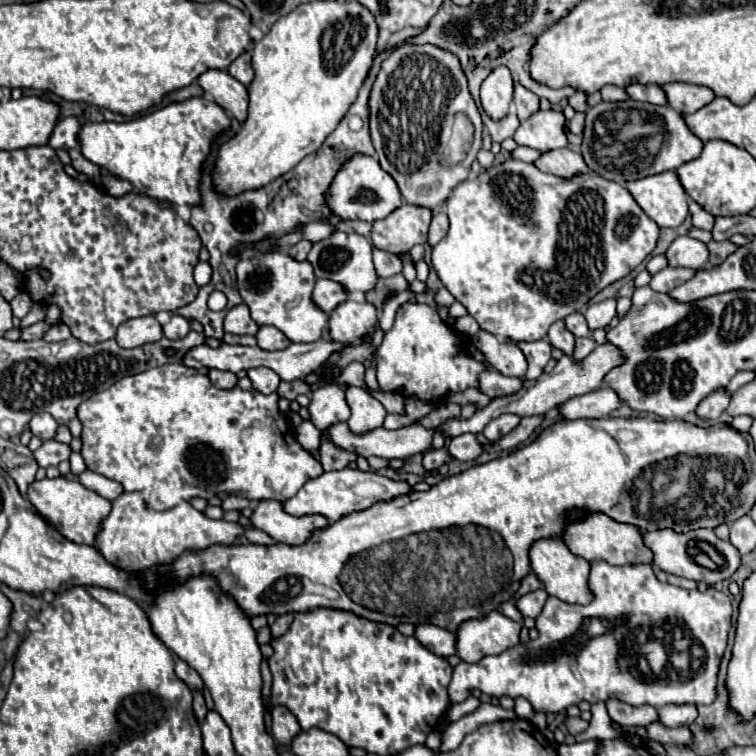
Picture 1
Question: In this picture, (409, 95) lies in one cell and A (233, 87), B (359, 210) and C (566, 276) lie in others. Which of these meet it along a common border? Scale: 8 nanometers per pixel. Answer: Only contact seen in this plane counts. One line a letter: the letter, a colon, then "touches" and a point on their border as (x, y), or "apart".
A: apart
B: touches (391, 176)
C: touches (457, 185)

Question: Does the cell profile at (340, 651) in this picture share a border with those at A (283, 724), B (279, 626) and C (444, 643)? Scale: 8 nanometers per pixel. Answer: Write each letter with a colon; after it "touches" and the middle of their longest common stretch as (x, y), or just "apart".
A: touches (291, 712)
B: touches (287, 629)
C: touches (428, 648)

